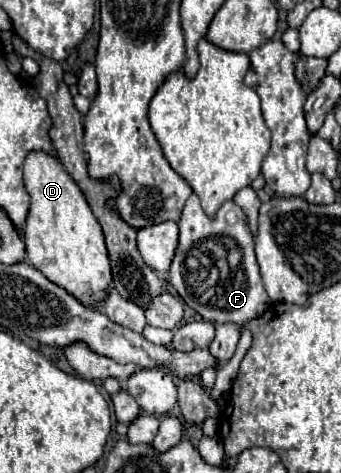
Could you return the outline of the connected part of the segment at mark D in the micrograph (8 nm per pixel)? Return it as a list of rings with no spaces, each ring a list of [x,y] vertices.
[[[32,150],[24,160],[24,186],[30,194],[30,212],[24,226],[24,240],[26,240],[26,256],[34,268],[38,268],[48,280],[54,284],[66,288],[72,296],[76,296],[86,306],[96,306],[96,302],[102,302],[106,298],[106,288],[112,282],[110,272],[110,260],[104,246],[104,236],[98,220],[92,216],[92,210],[88,208],[88,202],[84,200],[84,194],[80,192],[78,184],[64,172],[64,166],[60,160],[48,152]]]

